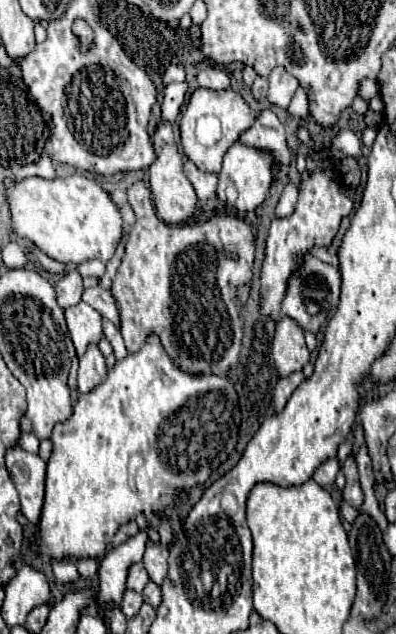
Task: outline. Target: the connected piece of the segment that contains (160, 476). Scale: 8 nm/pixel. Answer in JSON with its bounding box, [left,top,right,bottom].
[34,334,242,560]

